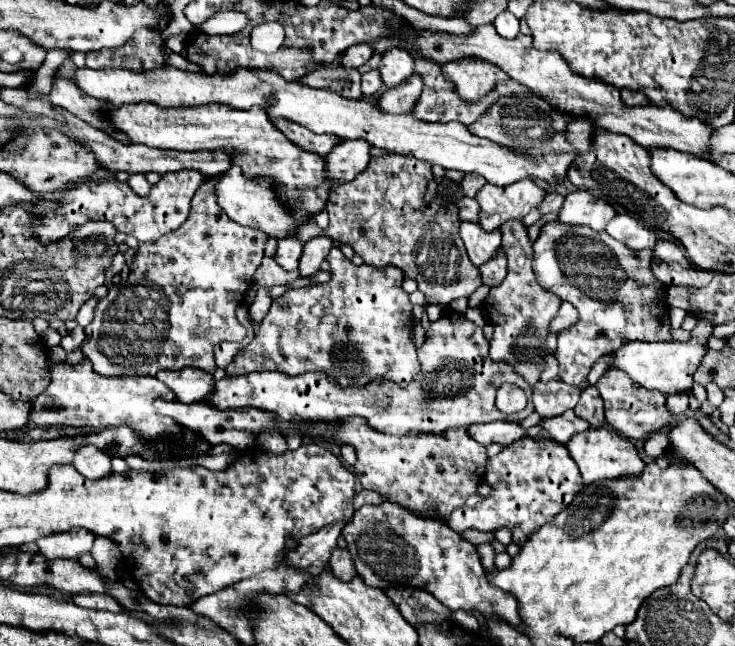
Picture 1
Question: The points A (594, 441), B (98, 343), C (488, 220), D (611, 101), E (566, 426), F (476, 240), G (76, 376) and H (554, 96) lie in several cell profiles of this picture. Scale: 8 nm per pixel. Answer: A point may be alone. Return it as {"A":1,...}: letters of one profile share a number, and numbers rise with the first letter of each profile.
{"A":1,"B":2,"C":3,"D":4,"E":5,"F":6,"G":7,"H":4}

